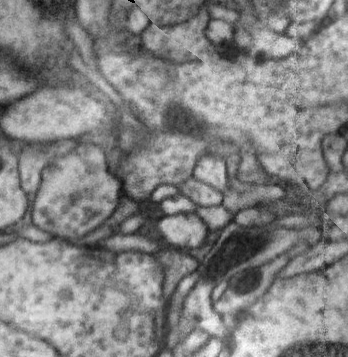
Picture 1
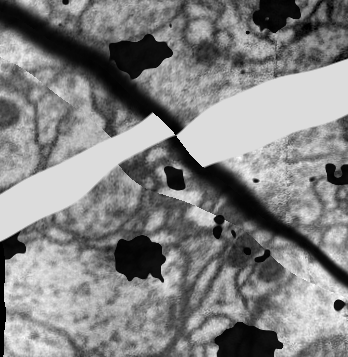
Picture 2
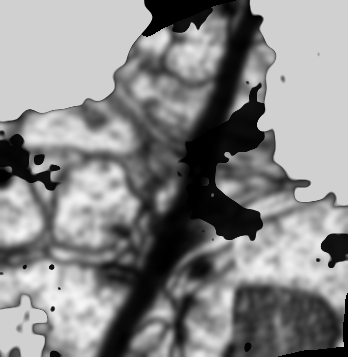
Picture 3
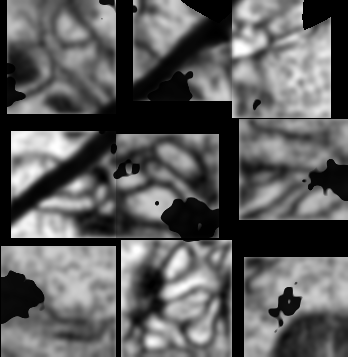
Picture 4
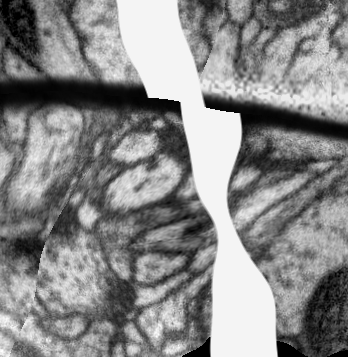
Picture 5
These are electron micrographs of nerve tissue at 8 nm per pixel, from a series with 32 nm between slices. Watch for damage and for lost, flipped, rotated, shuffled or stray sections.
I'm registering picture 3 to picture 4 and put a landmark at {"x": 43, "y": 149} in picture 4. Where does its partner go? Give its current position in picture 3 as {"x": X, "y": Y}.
{"x": 63, "y": 140}

